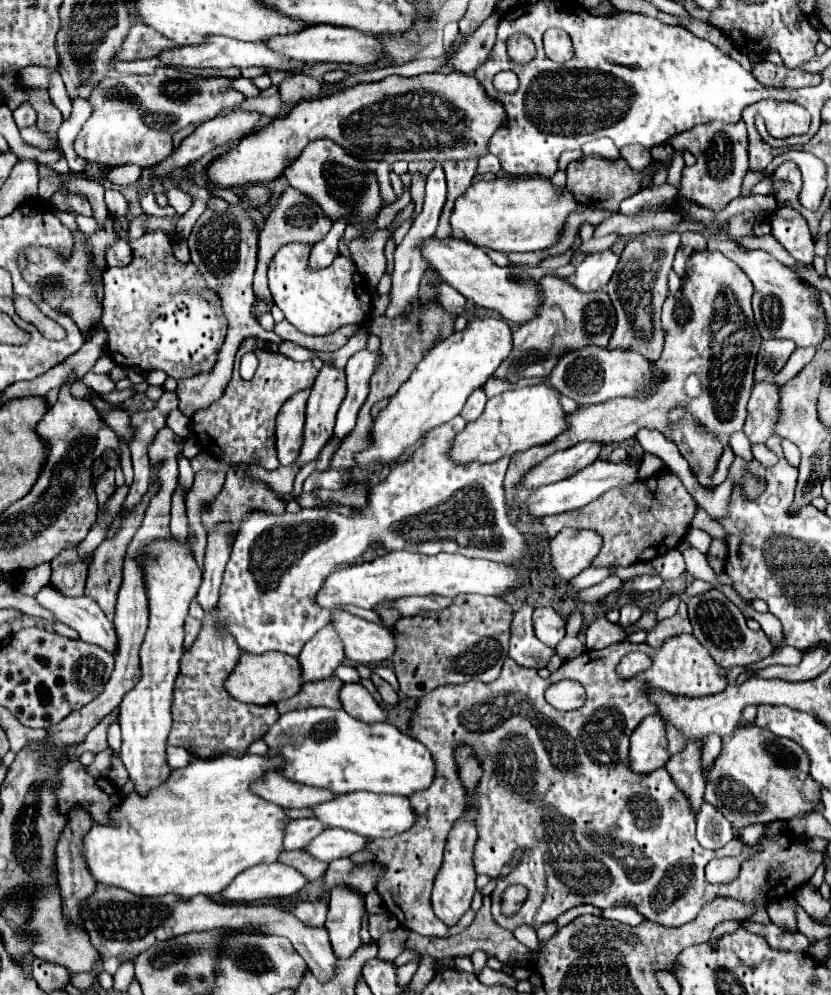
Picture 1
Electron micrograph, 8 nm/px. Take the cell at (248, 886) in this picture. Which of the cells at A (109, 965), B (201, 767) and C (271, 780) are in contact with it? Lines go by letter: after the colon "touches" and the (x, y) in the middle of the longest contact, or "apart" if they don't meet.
A: touches (246, 903)
B: touches (245, 870)
C: apart

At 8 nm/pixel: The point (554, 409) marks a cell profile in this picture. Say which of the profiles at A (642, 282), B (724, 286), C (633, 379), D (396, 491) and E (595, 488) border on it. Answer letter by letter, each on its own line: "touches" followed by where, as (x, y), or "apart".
A: apart
B: touches (545, 444)
C: touches (556, 389)
D: touches (471, 460)
E: apart

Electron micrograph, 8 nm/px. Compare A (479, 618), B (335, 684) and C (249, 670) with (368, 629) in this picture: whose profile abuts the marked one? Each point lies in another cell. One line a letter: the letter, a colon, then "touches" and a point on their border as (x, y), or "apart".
A: touches (395, 644)
B: apart
C: apart

